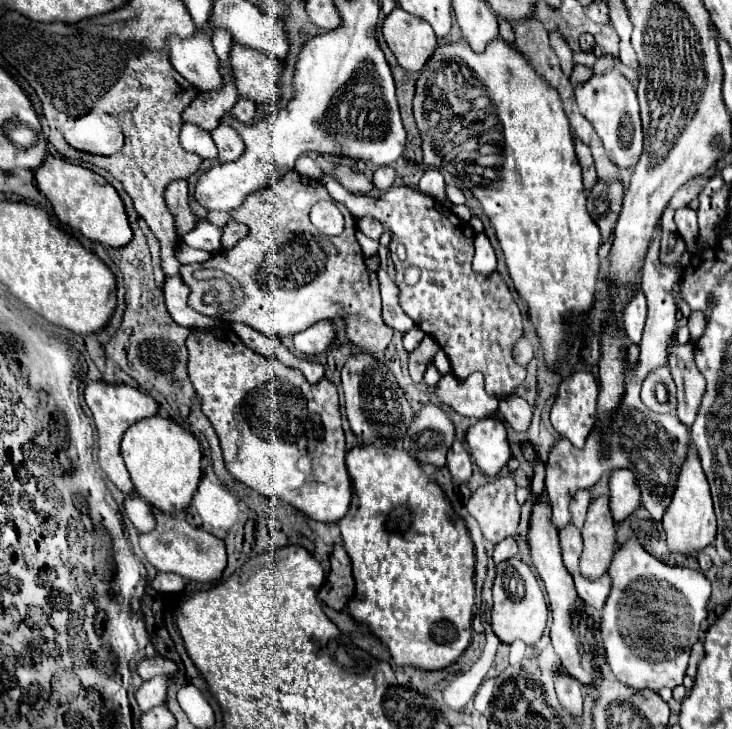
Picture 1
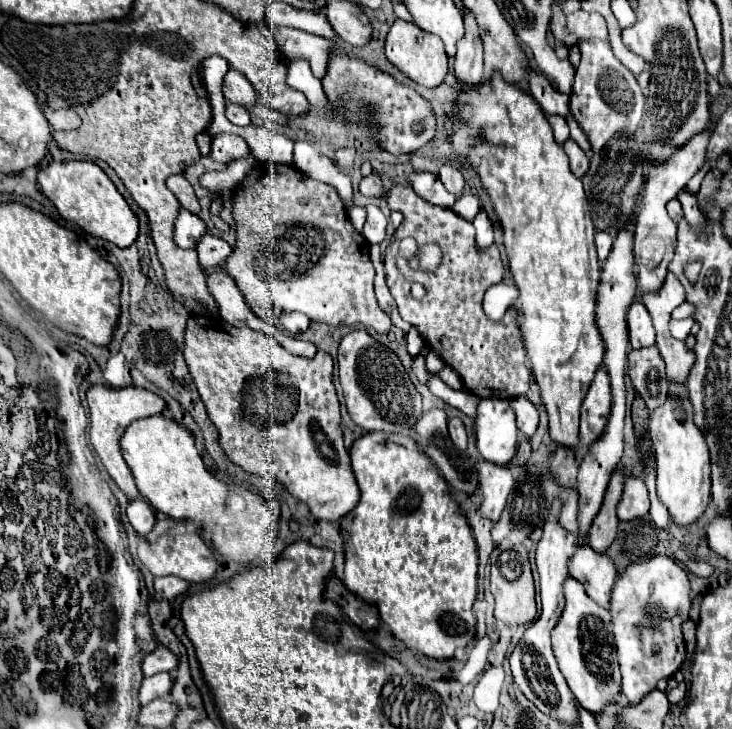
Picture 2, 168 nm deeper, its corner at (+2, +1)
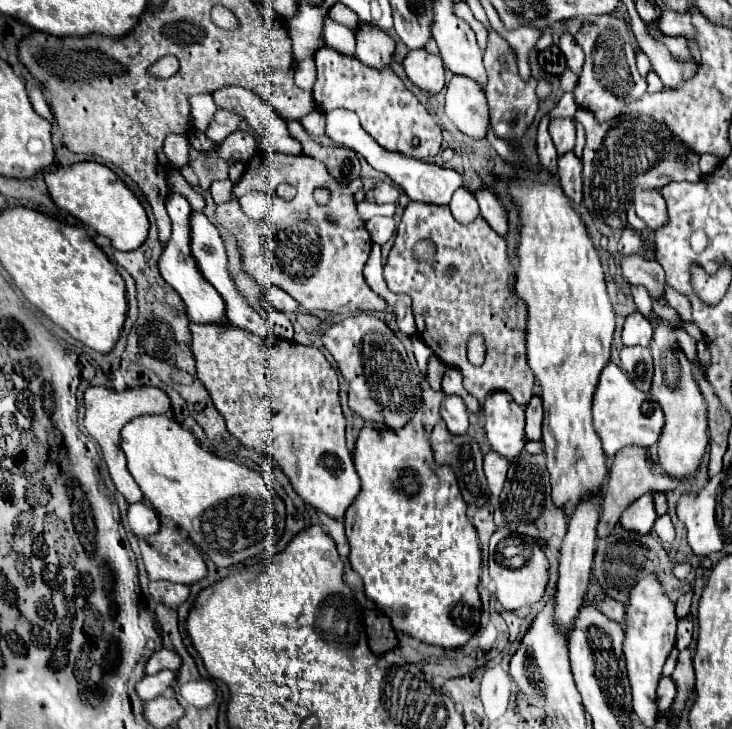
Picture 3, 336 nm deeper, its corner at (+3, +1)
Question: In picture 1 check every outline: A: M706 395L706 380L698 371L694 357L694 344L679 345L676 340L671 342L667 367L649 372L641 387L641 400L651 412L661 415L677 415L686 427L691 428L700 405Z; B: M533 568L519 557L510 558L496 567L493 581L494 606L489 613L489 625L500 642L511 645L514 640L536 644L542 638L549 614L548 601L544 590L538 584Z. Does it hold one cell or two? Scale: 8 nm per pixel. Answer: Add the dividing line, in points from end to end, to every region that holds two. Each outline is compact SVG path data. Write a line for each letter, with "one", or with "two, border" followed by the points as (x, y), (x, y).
A: two, border (668, 366), (676, 388), (676, 413)
B: one

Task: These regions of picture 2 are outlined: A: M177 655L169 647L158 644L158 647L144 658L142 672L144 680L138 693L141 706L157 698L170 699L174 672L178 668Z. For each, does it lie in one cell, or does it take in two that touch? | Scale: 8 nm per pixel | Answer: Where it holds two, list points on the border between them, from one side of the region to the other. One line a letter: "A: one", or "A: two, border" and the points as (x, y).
A: two, border (173, 673), (161, 671), (145, 676)

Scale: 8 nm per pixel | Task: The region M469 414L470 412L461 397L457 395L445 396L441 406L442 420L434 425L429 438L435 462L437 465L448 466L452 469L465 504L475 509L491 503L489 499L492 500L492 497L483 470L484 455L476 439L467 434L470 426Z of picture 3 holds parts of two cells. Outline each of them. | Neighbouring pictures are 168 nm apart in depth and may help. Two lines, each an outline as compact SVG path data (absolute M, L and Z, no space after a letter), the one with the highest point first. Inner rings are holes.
M457 395L445 396L441 418L453 435L465 435L469 430L469 414L463 399Z
M443 420L434 425L429 436L435 462L437 465L448 466L452 469L453 474L457 478L460 493L465 504L475 509L491 503L489 499L492 500L492 497L483 470L484 455L476 439L472 438L469 434L461 436L453 435L447 429Z

